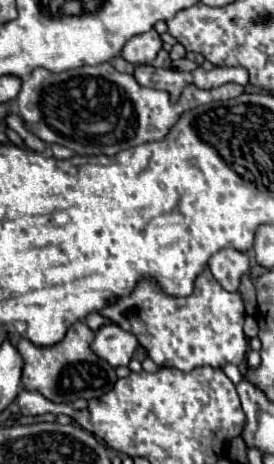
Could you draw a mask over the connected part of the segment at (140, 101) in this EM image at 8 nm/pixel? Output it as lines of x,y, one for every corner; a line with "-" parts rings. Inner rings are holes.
104,62
98,66
84,66
84,70
74,68
60,74
38,68
22,82
16,102
24,126
40,140
48,144
62,144
80,156
114,156
120,150
162,140
182,112
208,102
230,100
242,92
244,88
238,84
224,84
212,90
190,86
182,92
180,100
172,104
166,92
142,88
134,76
120,74
110,66
110,62

